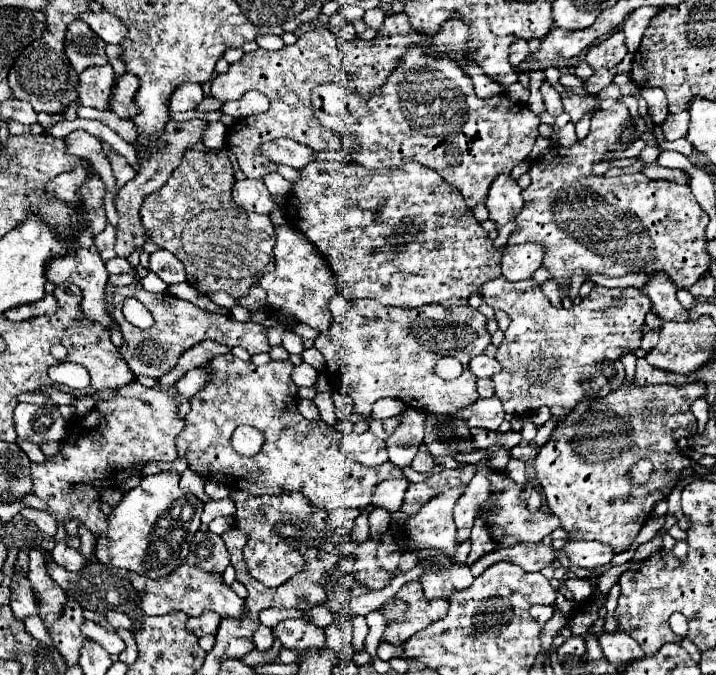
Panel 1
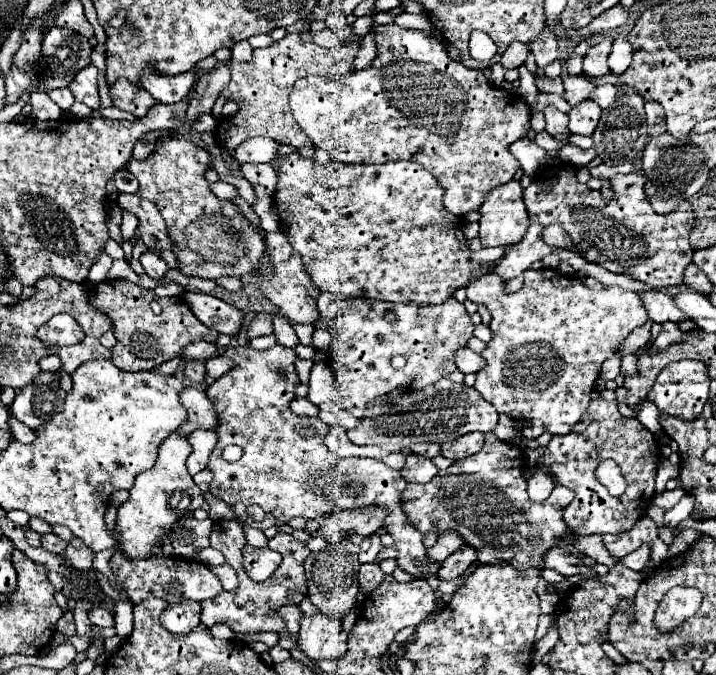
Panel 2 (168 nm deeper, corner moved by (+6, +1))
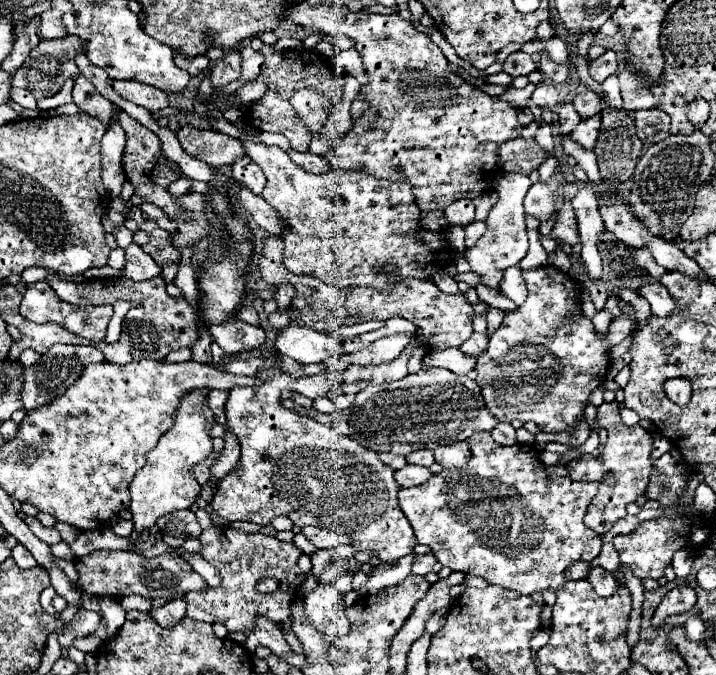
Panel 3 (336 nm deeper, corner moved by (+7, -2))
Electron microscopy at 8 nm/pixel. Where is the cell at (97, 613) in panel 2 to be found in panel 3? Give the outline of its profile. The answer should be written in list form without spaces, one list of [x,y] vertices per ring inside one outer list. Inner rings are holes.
[[[78,610],[78,614],[72,620],[72,629],[66,631],[62,636],[58,636],[61,648],[68,649],[74,639],[78,636],[88,636],[92,632],[96,632],[100,624],[100,614],[98,612],[90,612],[90,610]]]

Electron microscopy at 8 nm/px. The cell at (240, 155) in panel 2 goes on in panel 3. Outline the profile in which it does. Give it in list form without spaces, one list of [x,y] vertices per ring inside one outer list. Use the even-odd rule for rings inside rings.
[[[184,124],[178,130],[178,140],[186,154],[216,168],[232,166],[238,158],[246,156],[244,144],[238,138],[214,130],[198,130]]]

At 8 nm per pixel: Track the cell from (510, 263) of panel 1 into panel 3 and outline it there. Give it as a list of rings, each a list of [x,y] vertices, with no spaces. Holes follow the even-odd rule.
[[[518,266],[504,270],[504,278],[500,282],[500,290],[502,290],[504,296],[508,296],[518,306],[526,300],[528,290]]]

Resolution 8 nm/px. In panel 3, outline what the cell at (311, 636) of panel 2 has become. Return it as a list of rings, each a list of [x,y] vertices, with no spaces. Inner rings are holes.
[[[324,584],[324,588],[316,588],[304,600],[306,620],[312,628],[326,636],[344,638],[350,632],[350,622],[344,614],[344,596],[340,596],[338,588],[332,584]]]

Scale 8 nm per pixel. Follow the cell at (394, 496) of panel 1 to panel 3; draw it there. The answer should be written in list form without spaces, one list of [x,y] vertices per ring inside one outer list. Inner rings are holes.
[[[306,526],[302,528],[302,534],[316,546],[316,548],[336,548],[342,544],[352,544],[348,534],[336,534],[330,530],[322,530],[316,526]]]

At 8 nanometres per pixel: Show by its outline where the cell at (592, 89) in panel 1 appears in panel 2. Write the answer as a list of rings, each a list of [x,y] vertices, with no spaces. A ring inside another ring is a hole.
[[[567,75],[563,79],[563,85],[565,85],[565,101],[573,107],[573,105],[579,105],[581,101],[585,101],[589,97],[591,91],[595,91],[595,83],[591,81],[591,77],[587,75]]]

